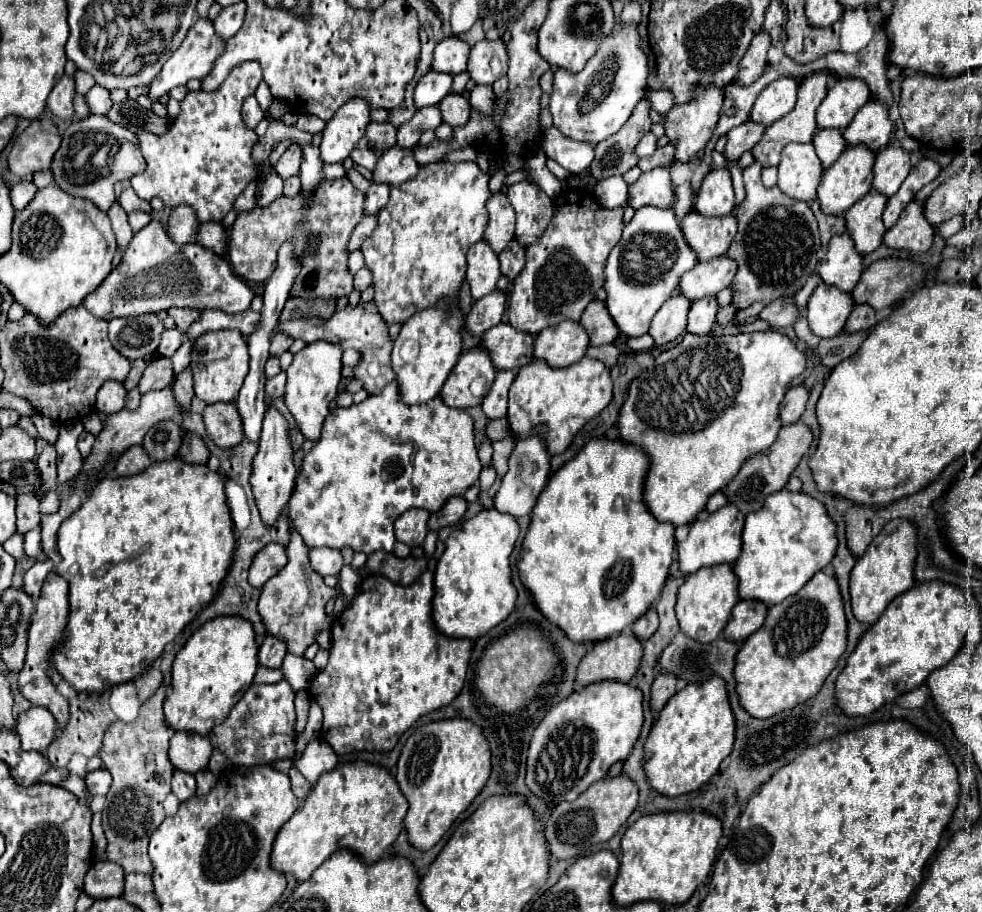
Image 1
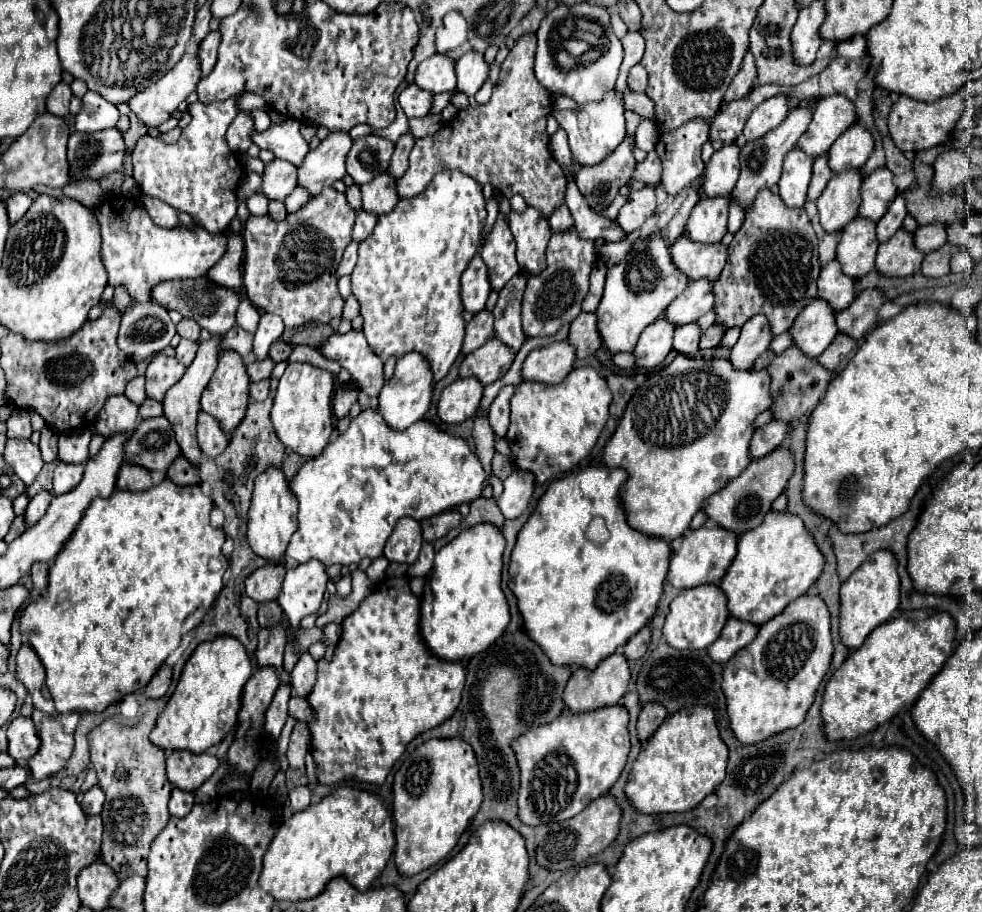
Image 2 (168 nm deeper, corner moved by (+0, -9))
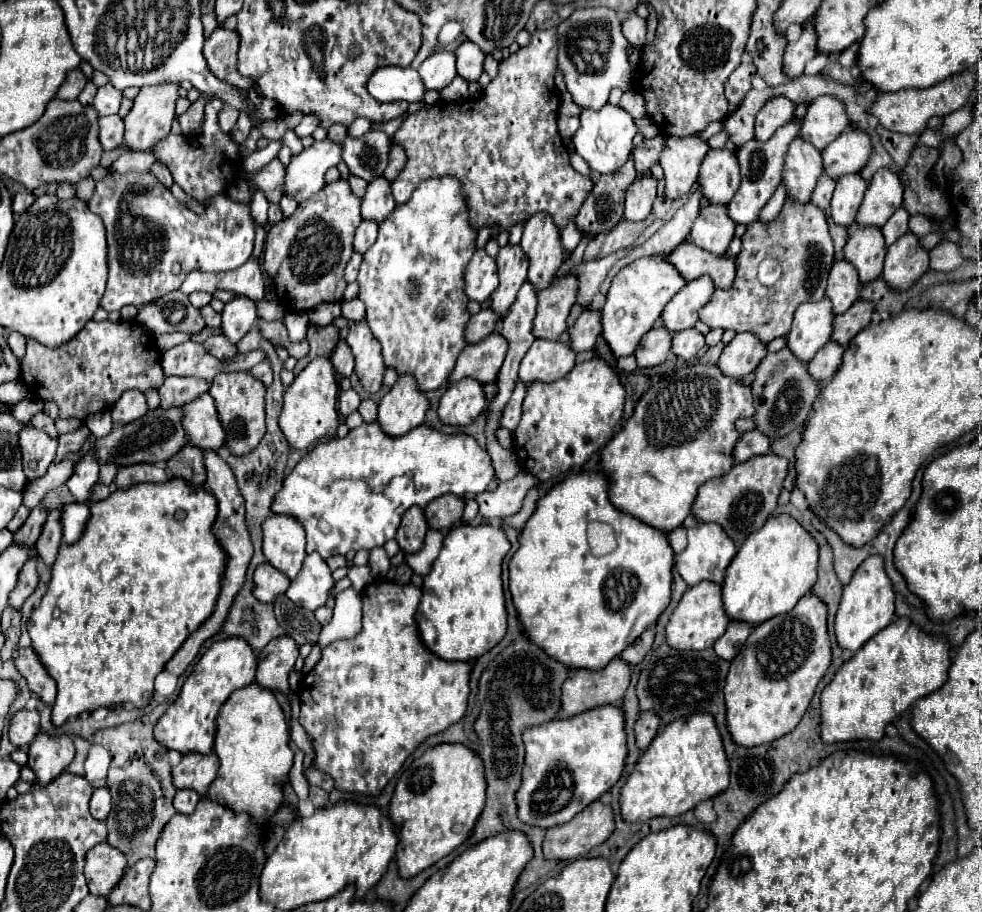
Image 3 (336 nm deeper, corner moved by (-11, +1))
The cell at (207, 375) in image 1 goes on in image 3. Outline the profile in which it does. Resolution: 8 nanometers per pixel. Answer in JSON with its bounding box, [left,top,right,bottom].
[210,372,266,454]

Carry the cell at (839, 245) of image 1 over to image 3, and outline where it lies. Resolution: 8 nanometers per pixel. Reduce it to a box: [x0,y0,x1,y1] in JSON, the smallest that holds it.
[826,260,860,314]

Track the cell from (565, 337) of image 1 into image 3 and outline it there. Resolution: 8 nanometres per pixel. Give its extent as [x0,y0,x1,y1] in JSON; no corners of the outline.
[518,340,576,384]

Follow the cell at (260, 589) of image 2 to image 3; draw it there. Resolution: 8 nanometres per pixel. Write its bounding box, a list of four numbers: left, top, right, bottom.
[254,562,290,602]

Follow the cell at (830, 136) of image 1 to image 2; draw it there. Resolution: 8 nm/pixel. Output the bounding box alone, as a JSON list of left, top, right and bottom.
[807,156,833,202]

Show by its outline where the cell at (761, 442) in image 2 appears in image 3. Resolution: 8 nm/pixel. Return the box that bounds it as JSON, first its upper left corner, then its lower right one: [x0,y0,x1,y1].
[734,430,772,462]

